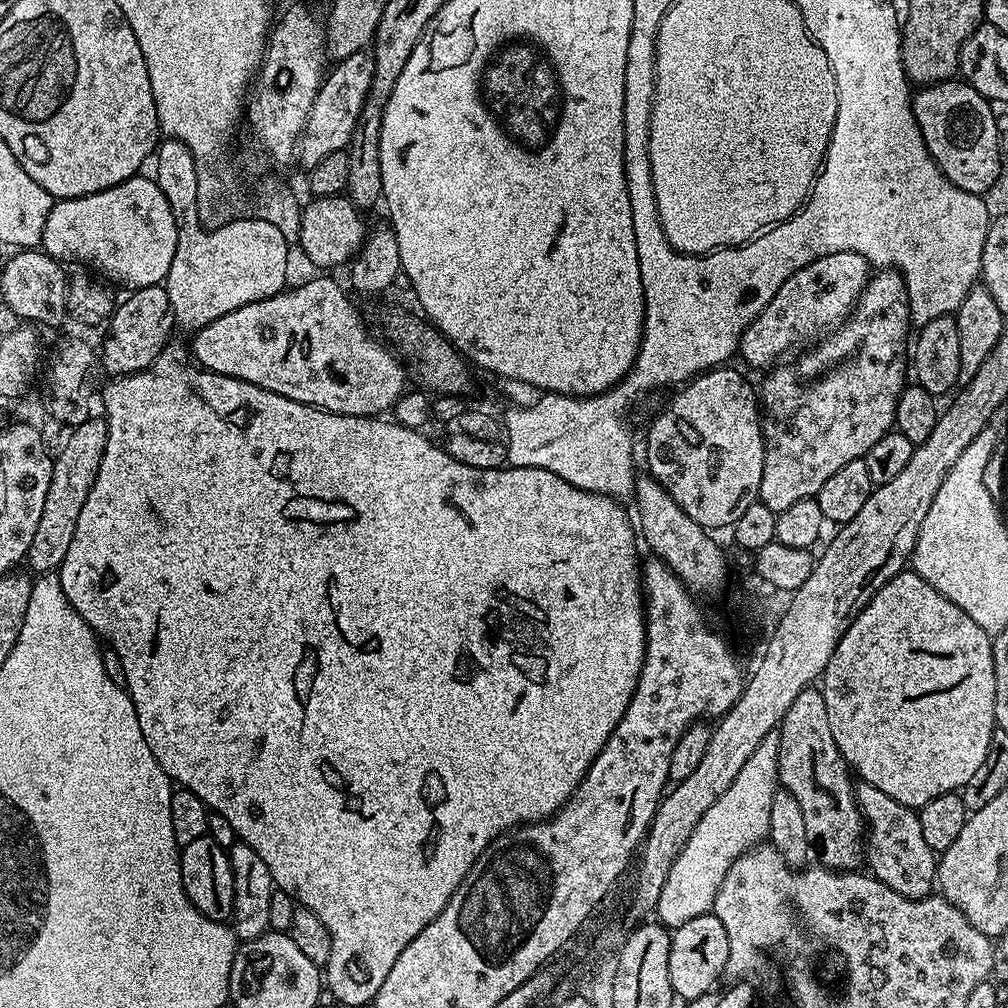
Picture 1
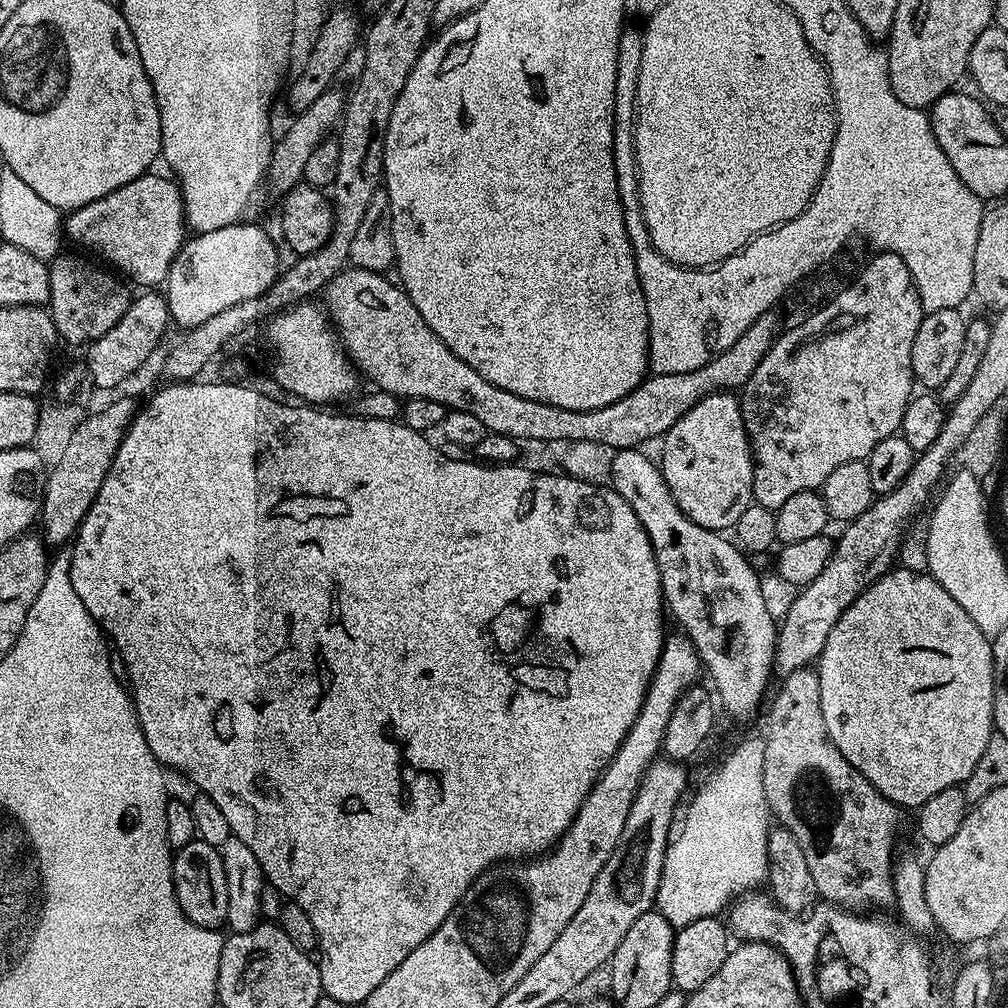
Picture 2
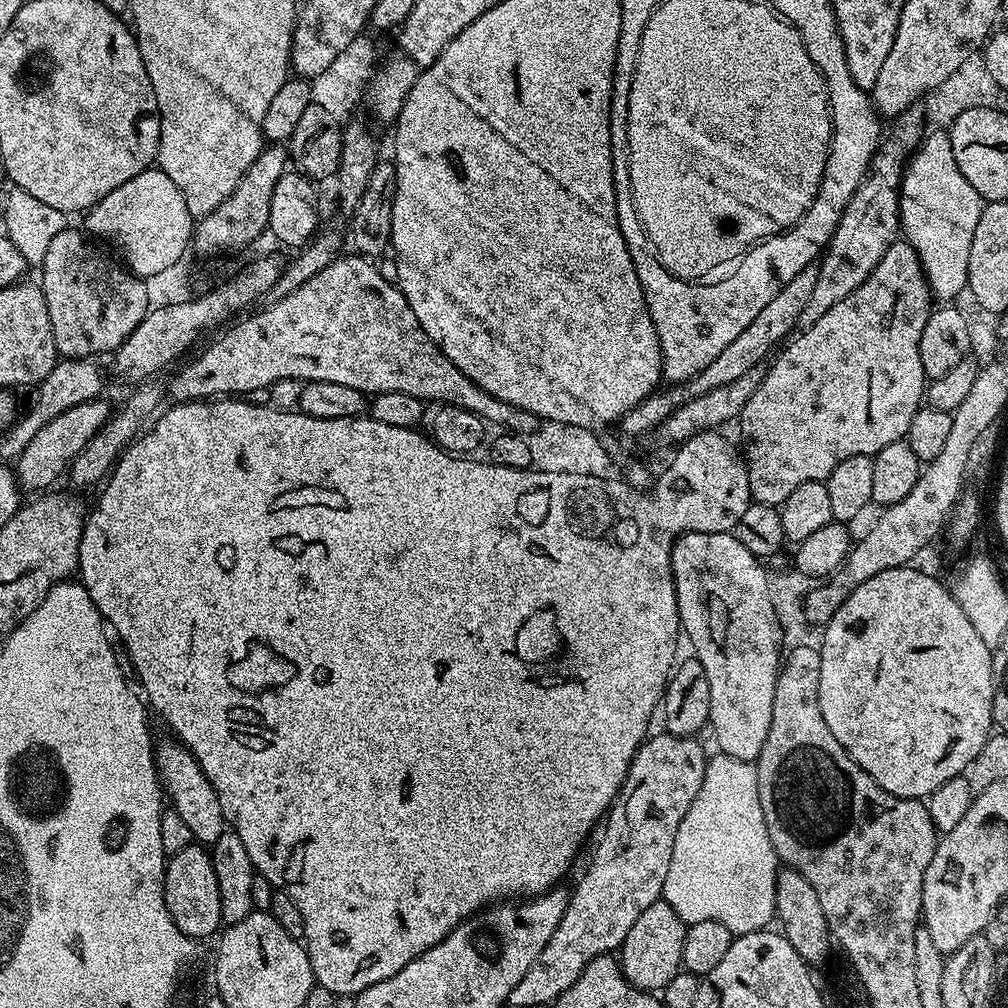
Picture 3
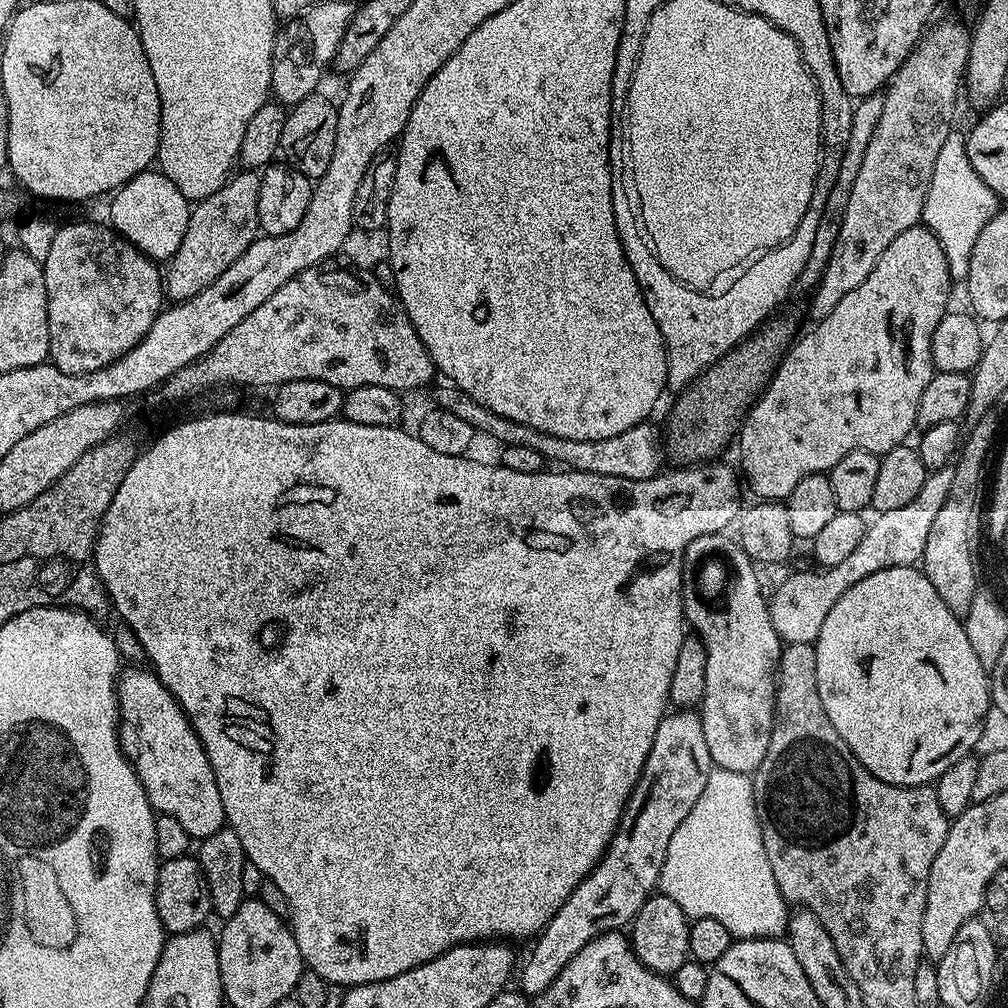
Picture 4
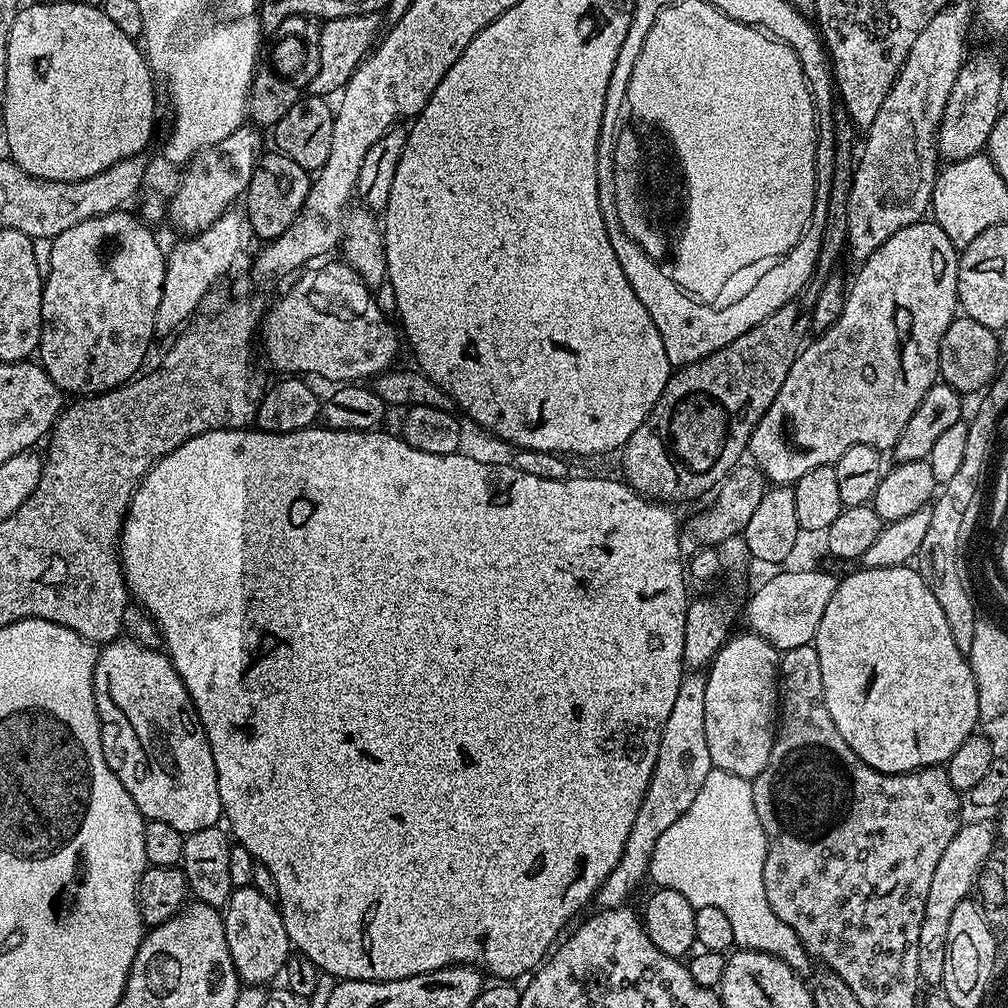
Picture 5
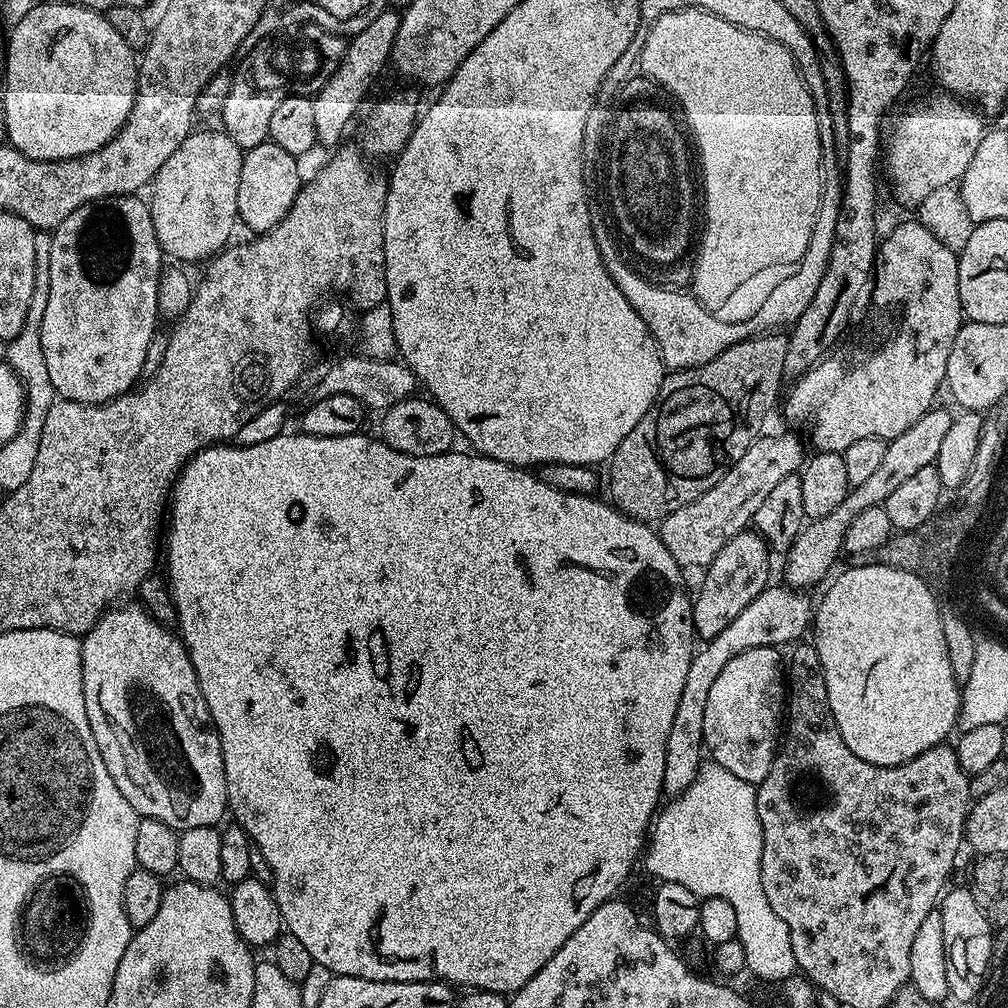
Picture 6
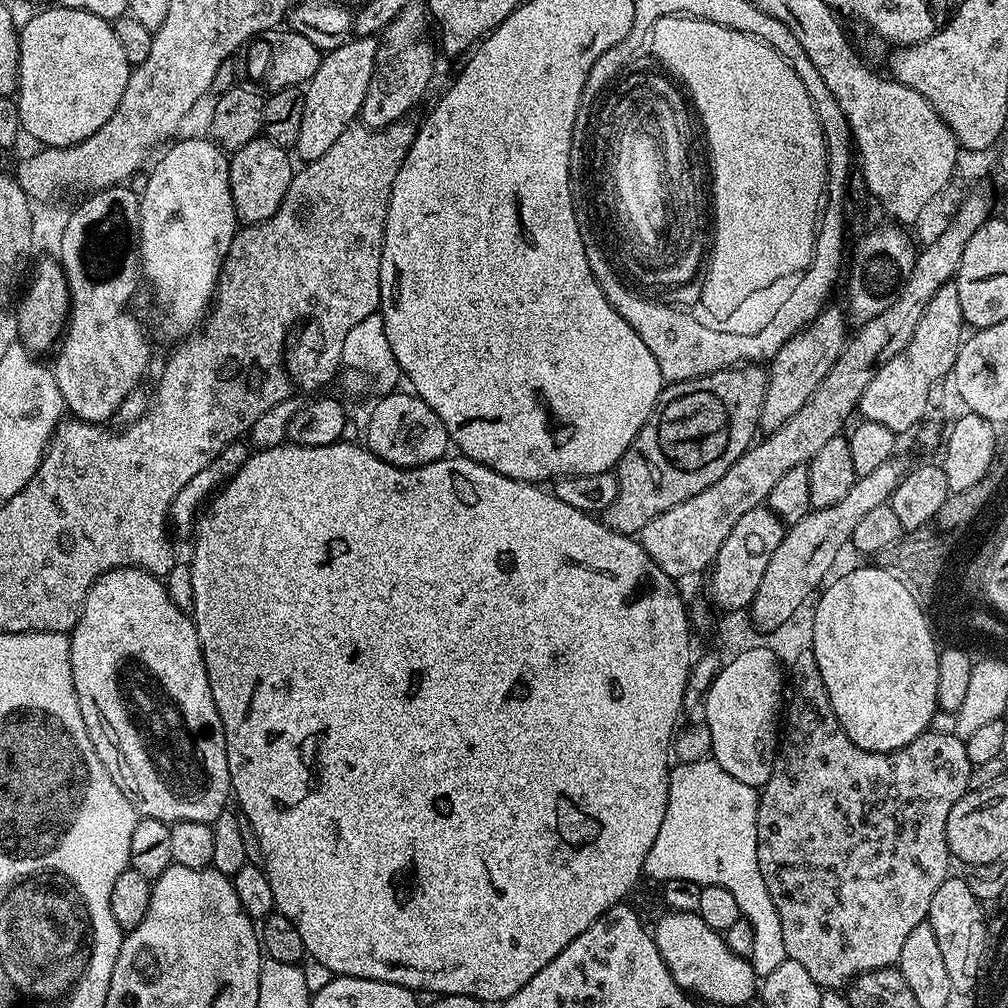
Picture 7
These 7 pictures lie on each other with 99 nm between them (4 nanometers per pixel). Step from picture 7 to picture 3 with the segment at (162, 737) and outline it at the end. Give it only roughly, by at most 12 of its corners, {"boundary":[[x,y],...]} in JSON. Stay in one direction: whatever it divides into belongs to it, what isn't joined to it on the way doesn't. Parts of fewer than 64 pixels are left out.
{"boundary":[[157,743],[156,770],[193,841],[226,830],[214,786],[190,750]]}

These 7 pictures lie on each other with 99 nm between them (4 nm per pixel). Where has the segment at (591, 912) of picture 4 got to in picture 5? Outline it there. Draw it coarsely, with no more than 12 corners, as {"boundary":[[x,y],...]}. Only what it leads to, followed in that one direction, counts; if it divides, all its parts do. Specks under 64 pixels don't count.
{"boundary":[[692,670],[662,726],[658,762],[622,858],[596,891],[623,908],[658,838],[712,769],[706,676]]}

